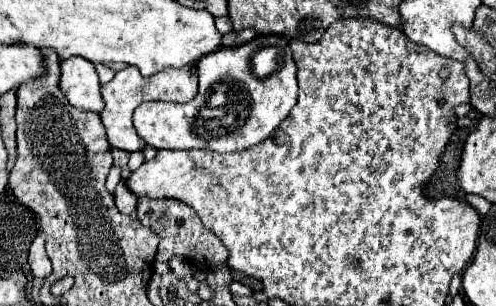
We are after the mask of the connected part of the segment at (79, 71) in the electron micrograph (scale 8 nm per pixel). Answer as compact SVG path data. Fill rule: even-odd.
M69 57L67 61L61 61L59 87L77 109L99 113L104 108L97 71L93 63L83 57Z

